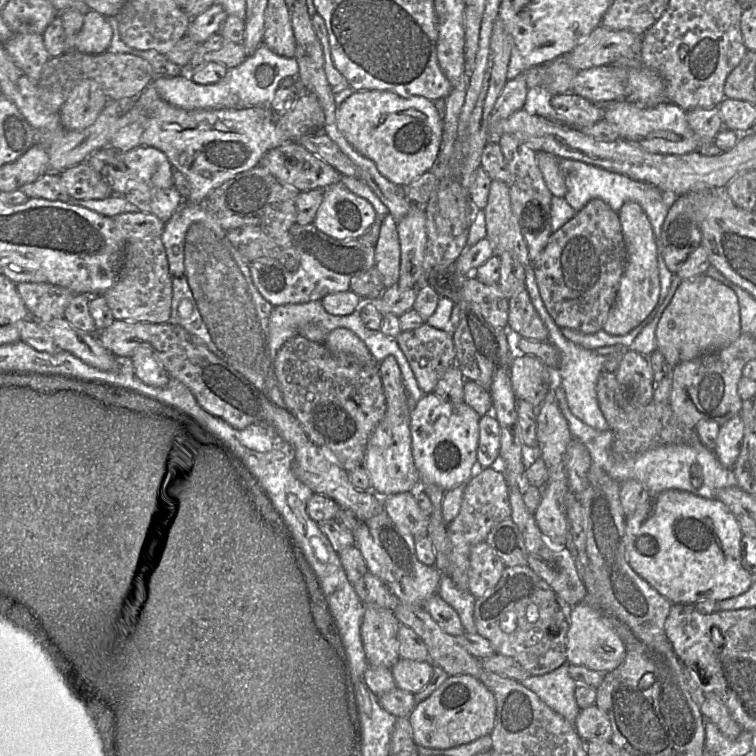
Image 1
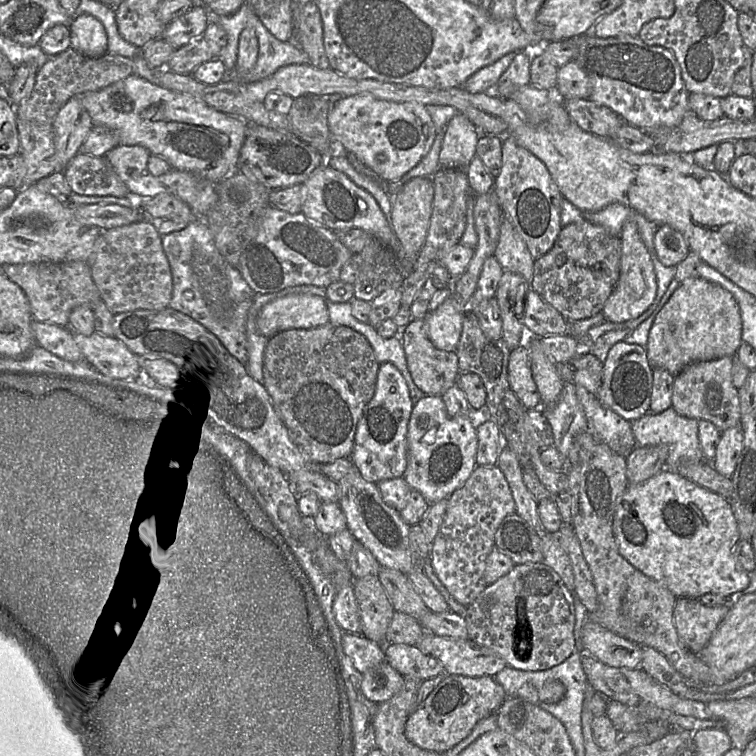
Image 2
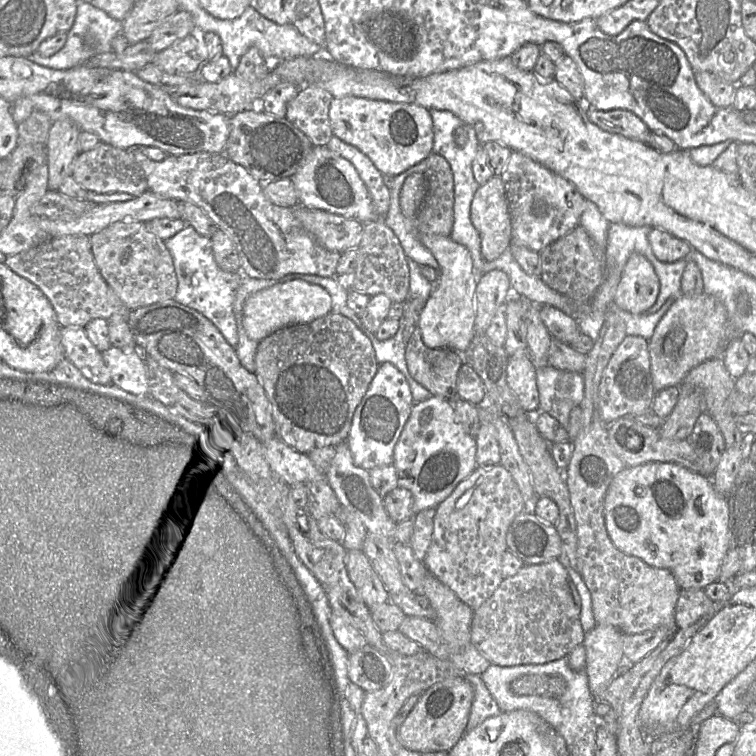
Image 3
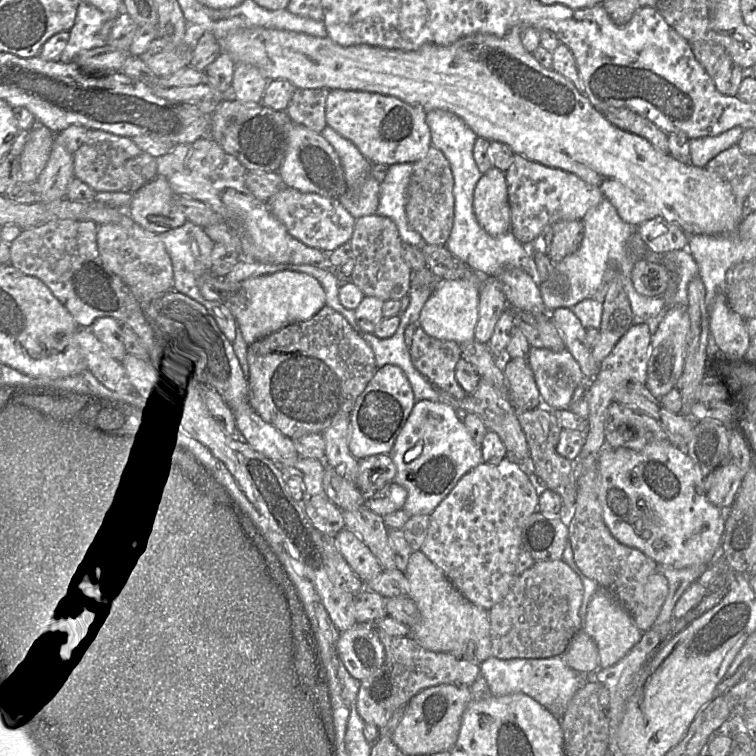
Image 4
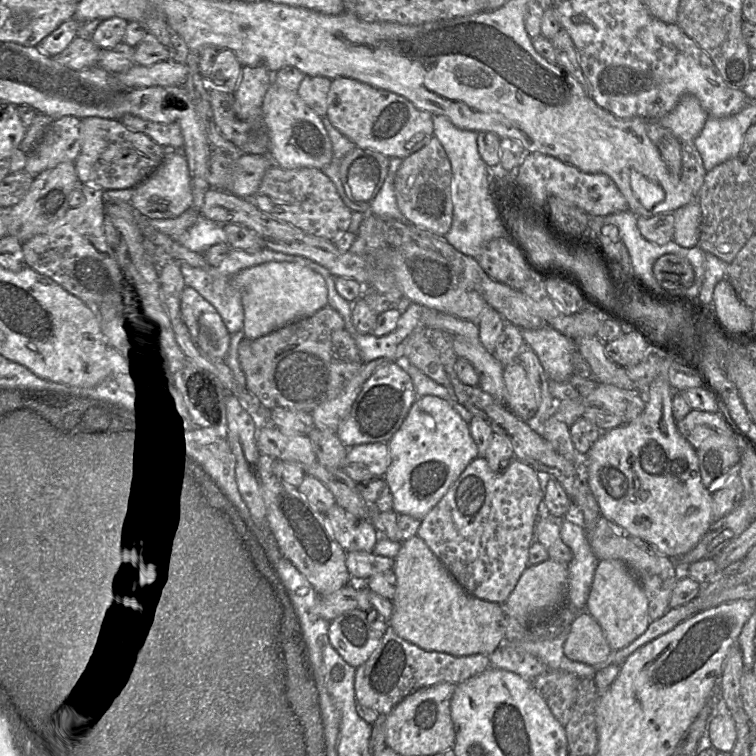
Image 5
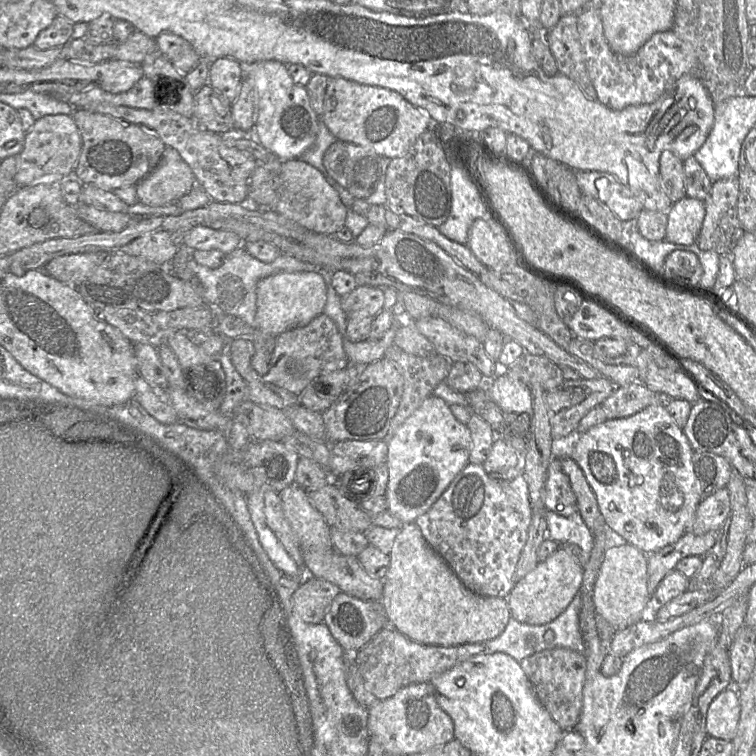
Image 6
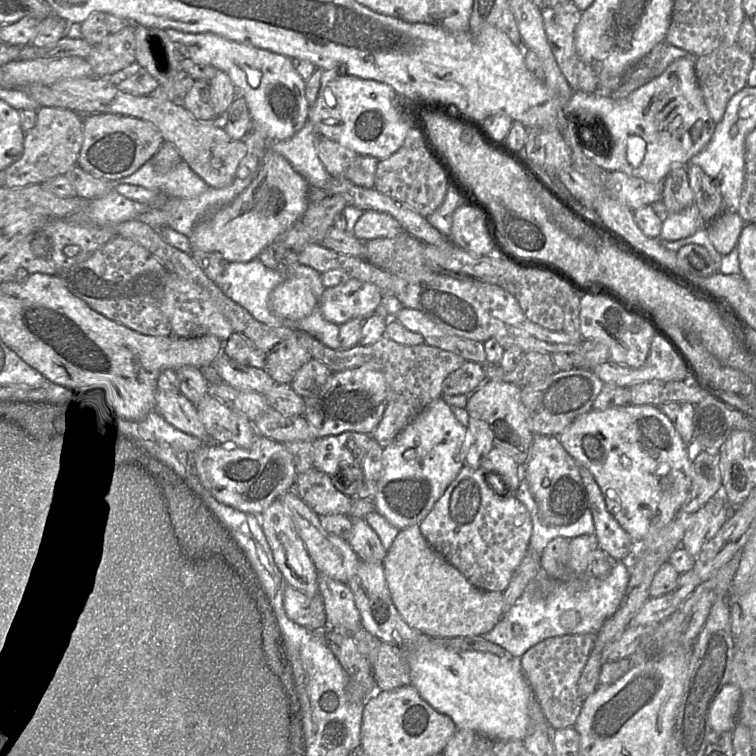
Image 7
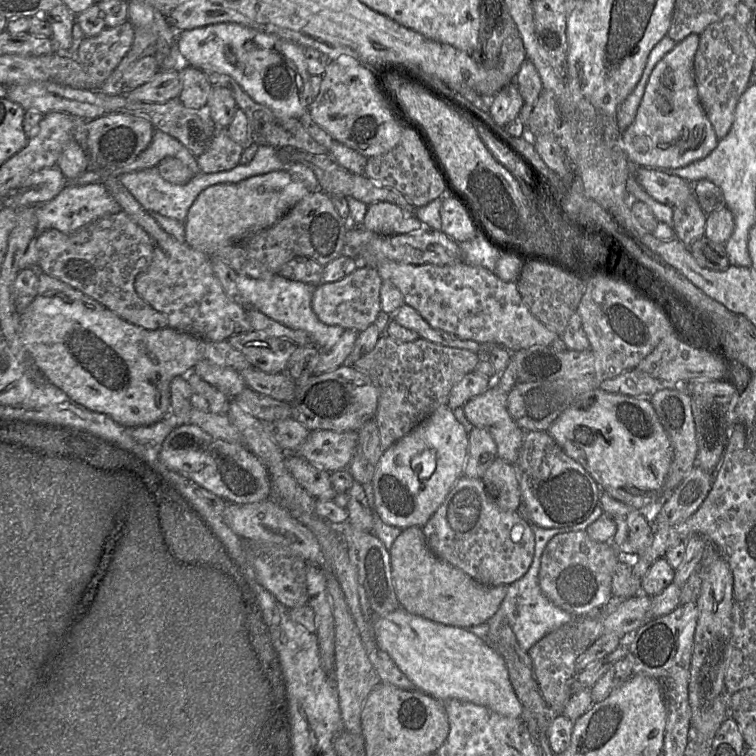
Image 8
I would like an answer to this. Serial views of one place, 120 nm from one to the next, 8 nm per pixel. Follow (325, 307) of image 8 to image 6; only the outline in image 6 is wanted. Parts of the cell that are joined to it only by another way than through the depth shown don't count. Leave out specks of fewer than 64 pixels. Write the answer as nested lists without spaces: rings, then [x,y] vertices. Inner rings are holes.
[[[358,285],[350,293],[341,296],[341,307],[348,315],[352,312],[367,312],[374,316],[383,309],[384,293],[380,287]]]

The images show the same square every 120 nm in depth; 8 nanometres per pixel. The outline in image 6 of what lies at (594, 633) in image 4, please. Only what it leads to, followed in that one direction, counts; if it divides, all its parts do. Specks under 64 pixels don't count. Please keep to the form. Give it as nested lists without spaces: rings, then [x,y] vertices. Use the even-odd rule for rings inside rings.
[[[626,542],[605,551],[593,590],[595,613],[619,631],[642,620],[649,601],[647,589],[647,554]]]

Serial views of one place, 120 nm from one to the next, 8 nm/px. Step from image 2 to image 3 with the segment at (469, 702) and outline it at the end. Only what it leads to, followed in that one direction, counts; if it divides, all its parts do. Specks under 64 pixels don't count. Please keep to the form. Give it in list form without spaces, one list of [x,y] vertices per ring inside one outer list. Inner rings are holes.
[[[465,677],[449,678],[424,691],[397,729],[400,744],[417,752],[449,752],[465,734],[474,692]]]

